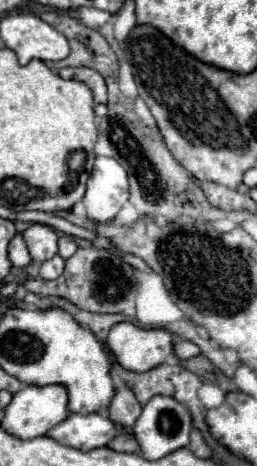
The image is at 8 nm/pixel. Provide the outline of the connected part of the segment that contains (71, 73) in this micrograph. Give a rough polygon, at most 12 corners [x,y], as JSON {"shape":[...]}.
{"shape":[[62,68],[62,78],[84,82],[94,102],[106,104],[106,82],[92,68]]}

